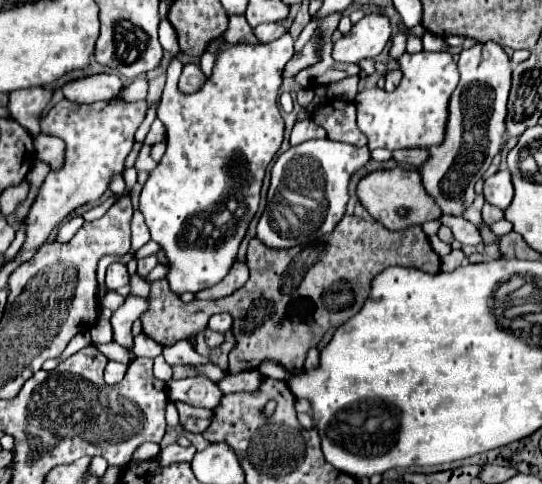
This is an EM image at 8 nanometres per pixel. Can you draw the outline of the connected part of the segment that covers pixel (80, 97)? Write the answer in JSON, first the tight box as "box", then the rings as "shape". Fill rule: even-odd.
{"box":[62,74,122,104],"shape":[[[96,74],[76,82],[68,82],[62,92],[64,98],[76,104],[94,104],[102,100],[114,100],[122,90],[122,80],[116,74]]]}

